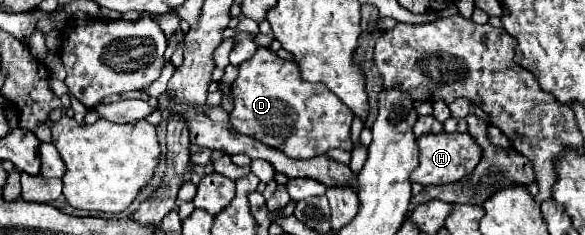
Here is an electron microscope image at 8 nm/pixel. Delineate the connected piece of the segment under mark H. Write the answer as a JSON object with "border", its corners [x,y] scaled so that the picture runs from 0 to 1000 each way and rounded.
{"border":[[[749,566],[749,574],[725,574],[715,591],[718,626],[718,702],[704,736],[704,770],[718,787],[759,787],[779,779],[790,753],[803,745],[824,677],[824,626],[810,600],[803,566]]]}

